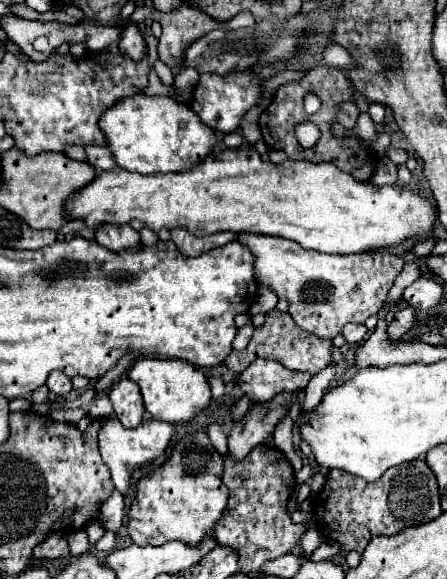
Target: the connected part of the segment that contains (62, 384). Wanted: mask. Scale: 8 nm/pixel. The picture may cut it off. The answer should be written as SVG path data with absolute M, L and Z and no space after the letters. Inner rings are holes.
M55 370L55 372L51 372L49 378L47 378L47 388L49 388L51 394L65 396L65 394L71 390L71 380L69 380L63 372Z

